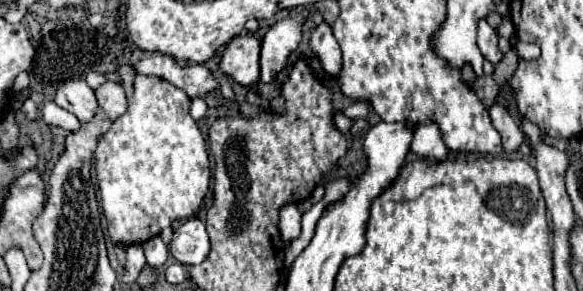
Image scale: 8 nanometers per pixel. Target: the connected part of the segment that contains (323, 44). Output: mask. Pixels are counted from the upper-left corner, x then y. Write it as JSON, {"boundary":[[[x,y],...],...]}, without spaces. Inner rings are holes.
{"boundary":[[[318,24],[310,36],[310,46],[316,52],[316,56],[320,58],[324,70],[328,74],[338,74],[342,68],[342,52],[340,46],[336,42],[336,38],[332,36],[332,28],[330,24]]]}

